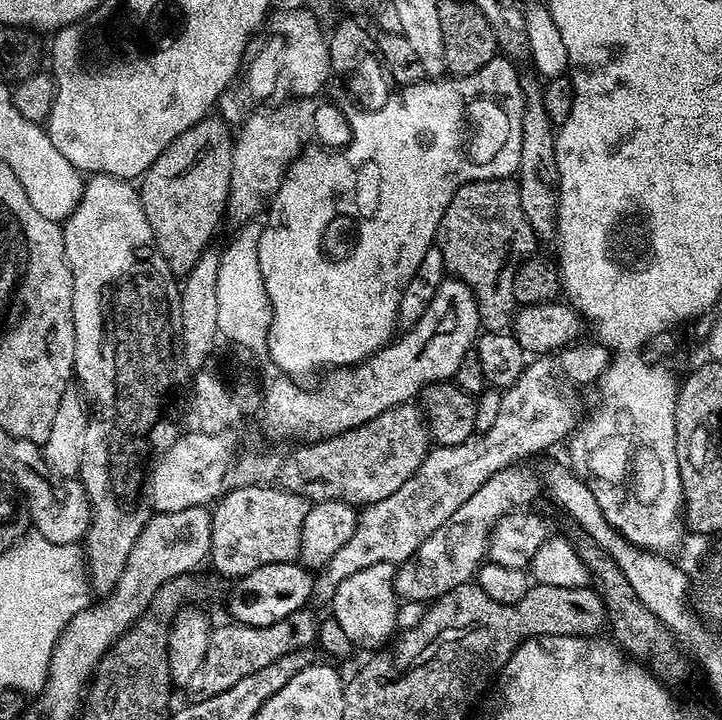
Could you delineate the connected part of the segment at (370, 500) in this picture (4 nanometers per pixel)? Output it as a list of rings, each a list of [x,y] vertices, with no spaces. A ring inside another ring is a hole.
[[[416,402],[395,405],[372,421],[338,436],[305,443],[305,448],[287,455],[279,483],[309,502],[344,500],[353,506],[369,506],[390,497],[427,458],[430,451],[428,421]],[[368,456],[368,464],[356,460]]]

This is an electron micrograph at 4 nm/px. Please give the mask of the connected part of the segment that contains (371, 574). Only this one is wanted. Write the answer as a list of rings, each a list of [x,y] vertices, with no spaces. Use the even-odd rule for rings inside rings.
[[[376,563],[366,569],[362,569],[352,576],[348,576],[340,582],[339,586],[331,595],[330,602],[332,602],[332,618],[342,626],[346,636],[350,638],[355,647],[362,648],[376,648],[378,650],[382,645],[385,646],[393,639],[397,631],[396,624],[398,622],[398,602],[400,603],[400,596],[395,586],[395,577],[397,567],[390,563]]]

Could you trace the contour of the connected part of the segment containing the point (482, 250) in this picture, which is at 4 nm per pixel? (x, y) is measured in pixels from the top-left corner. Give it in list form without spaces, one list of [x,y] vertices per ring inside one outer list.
[[[515,179],[471,180],[457,190],[454,198],[450,198],[450,206],[446,206],[446,214],[442,214],[435,243],[444,259],[445,269],[476,295],[477,306],[480,308],[480,326],[485,333],[508,332],[513,327],[513,315],[518,308],[518,297],[515,294],[516,272],[526,258],[535,253],[532,251],[536,248],[536,241],[538,235],[523,213],[520,186]]]

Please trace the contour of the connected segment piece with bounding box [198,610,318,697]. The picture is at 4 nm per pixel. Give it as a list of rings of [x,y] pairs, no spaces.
[[[308,610],[295,612],[282,618],[282,622],[274,622],[261,628],[235,622],[227,623],[221,628],[213,627],[212,636],[208,640],[206,658],[198,677],[198,684],[204,687],[202,692],[205,697],[230,689],[248,674],[254,674],[256,670],[269,666],[283,655],[302,648],[311,649],[318,640],[318,620],[317,617],[312,617]]]

